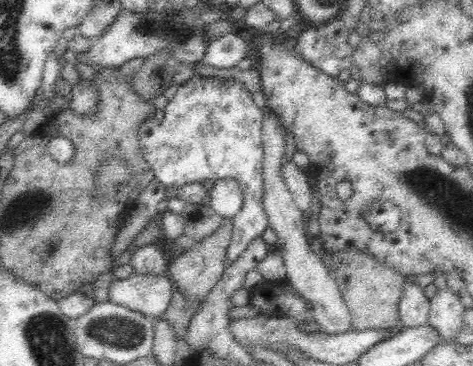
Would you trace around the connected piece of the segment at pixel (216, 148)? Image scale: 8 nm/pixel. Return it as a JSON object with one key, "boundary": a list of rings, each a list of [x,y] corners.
{"boundary":[[[194,75],[191,80],[183,82],[177,88],[175,96],[164,108],[162,120],[144,118],[138,124],[138,140],[142,154],[152,167],[155,178],[167,188],[179,189],[192,182],[205,180],[217,181],[232,178],[238,181],[243,190],[242,208],[233,218],[233,230],[229,248],[227,250],[227,266],[234,263],[246,251],[248,245],[261,236],[265,228],[269,227],[269,220],[263,207],[264,179],[263,179],[263,140],[261,126],[263,114],[254,101],[252,93],[244,89],[241,83],[231,78],[218,79]]]}

